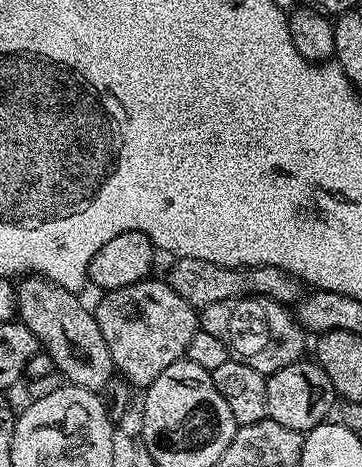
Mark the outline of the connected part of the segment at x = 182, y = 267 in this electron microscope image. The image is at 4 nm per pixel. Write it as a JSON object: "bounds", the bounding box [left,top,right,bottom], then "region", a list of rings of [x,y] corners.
{"bounds":[165,257,305,310],"region":[[[178,257],[175,265],[165,273],[167,285],[185,302],[189,302],[196,310],[208,308],[213,302],[222,300],[238,300],[240,296],[264,296],[276,300],[278,304],[291,306],[304,295],[305,288],[299,277],[281,271],[268,264],[258,264],[252,268],[226,268],[213,262],[205,262],[201,258]]]}

